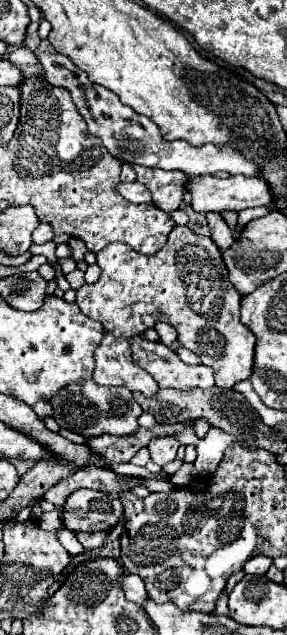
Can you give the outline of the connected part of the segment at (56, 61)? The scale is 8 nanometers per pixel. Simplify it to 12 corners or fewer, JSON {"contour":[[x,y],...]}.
{"contour":[[40,54],[70,90],[88,132],[120,162],[188,176],[258,176],[232,146],[164,140],[154,122],[88,80],[62,54]]}

